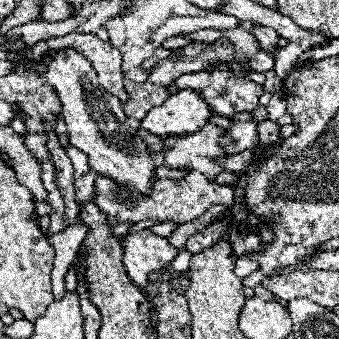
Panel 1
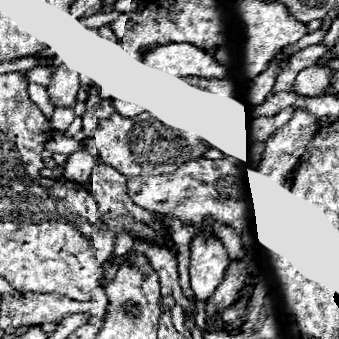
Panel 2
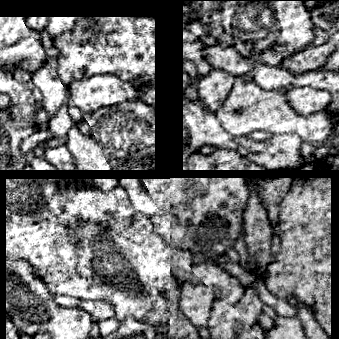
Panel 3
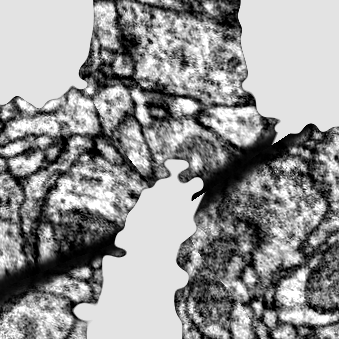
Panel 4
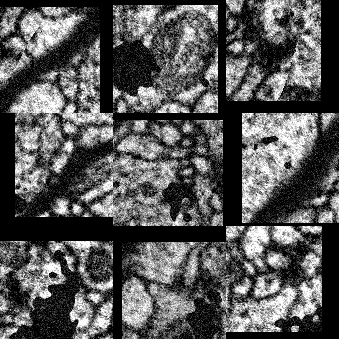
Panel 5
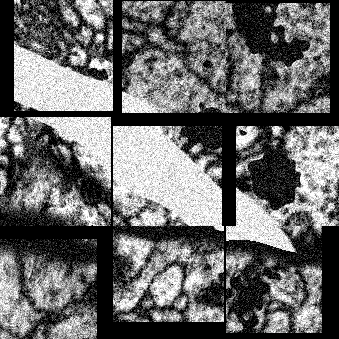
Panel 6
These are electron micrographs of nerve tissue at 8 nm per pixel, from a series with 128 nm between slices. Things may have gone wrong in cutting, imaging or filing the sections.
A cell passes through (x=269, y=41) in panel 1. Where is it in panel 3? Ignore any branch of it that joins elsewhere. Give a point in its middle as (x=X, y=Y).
(x=50, y=80)

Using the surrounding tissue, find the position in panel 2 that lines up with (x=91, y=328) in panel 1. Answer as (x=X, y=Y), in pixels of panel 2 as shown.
(x=260, y=324)

